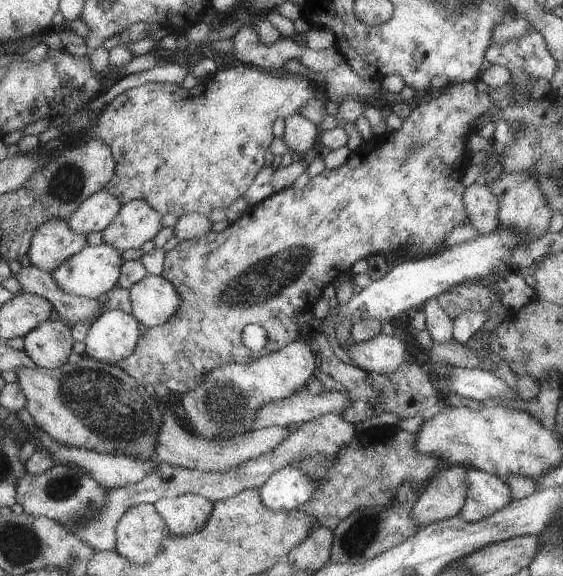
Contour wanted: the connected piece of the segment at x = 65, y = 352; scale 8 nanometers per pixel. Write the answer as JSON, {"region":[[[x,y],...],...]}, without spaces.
{"region":[[[45,320],[24,337],[24,351],[37,366],[55,369],[72,353],[74,337],[70,328],[59,320]]]}

